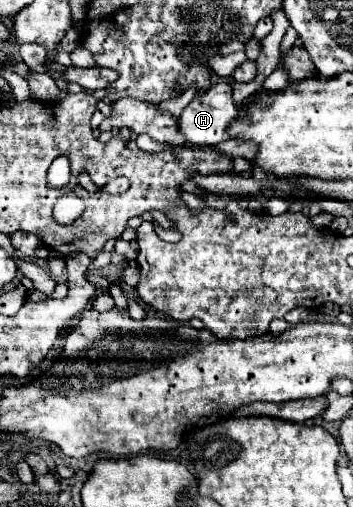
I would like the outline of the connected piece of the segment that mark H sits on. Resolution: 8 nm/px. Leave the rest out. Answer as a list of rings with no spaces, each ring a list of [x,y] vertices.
[[[220,82],[182,110],[178,116],[178,130],[190,144],[220,144],[228,140],[224,130],[236,114],[238,108],[232,100],[232,88],[230,84]]]

